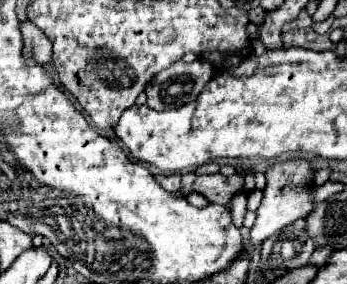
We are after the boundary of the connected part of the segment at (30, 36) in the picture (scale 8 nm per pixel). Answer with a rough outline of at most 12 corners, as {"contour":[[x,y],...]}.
{"contour":[[33,22],[21,24],[27,56],[41,66],[53,56],[51,40]]}

